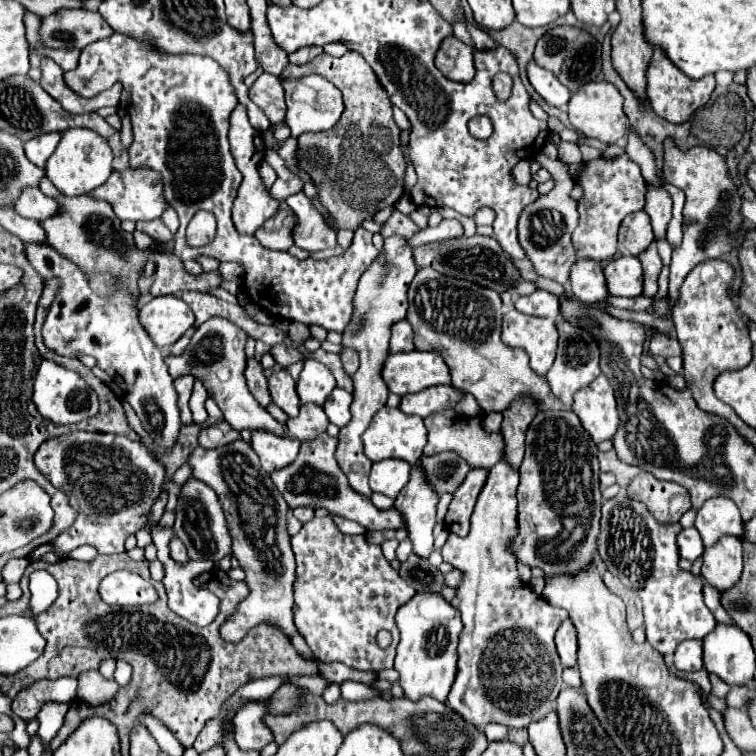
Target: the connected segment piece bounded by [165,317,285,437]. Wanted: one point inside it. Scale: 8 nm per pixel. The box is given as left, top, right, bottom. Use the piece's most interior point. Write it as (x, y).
(216, 354)

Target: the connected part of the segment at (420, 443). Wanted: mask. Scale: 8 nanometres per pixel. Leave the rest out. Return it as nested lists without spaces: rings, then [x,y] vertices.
[[[383,407],[373,417],[369,429],[363,433],[363,443],[365,443],[365,455],[371,461],[383,461],[383,459],[395,457],[395,459],[403,459],[403,461],[415,465],[421,459],[423,447],[427,443],[427,429],[425,429],[421,417],[407,415],[407,413],[399,411],[399,409]]]

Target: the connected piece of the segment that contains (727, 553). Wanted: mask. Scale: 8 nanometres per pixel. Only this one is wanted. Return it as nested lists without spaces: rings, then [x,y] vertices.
[[[723,537],[715,547],[707,547],[703,553],[701,577],[717,591],[727,591],[741,579],[741,541],[735,537]]]

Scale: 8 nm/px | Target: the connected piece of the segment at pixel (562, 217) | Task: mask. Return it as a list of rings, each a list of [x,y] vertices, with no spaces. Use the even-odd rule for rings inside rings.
[[[539,153],[537,161],[555,177],[555,187],[523,209],[519,217],[519,243],[535,265],[537,275],[565,285],[569,281],[569,271],[575,263],[575,251],[571,245],[571,233],[577,227],[577,201],[571,197],[571,189],[575,183],[569,177],[567,165],[561,165],[557,159],[553,161],[545,153]]]

